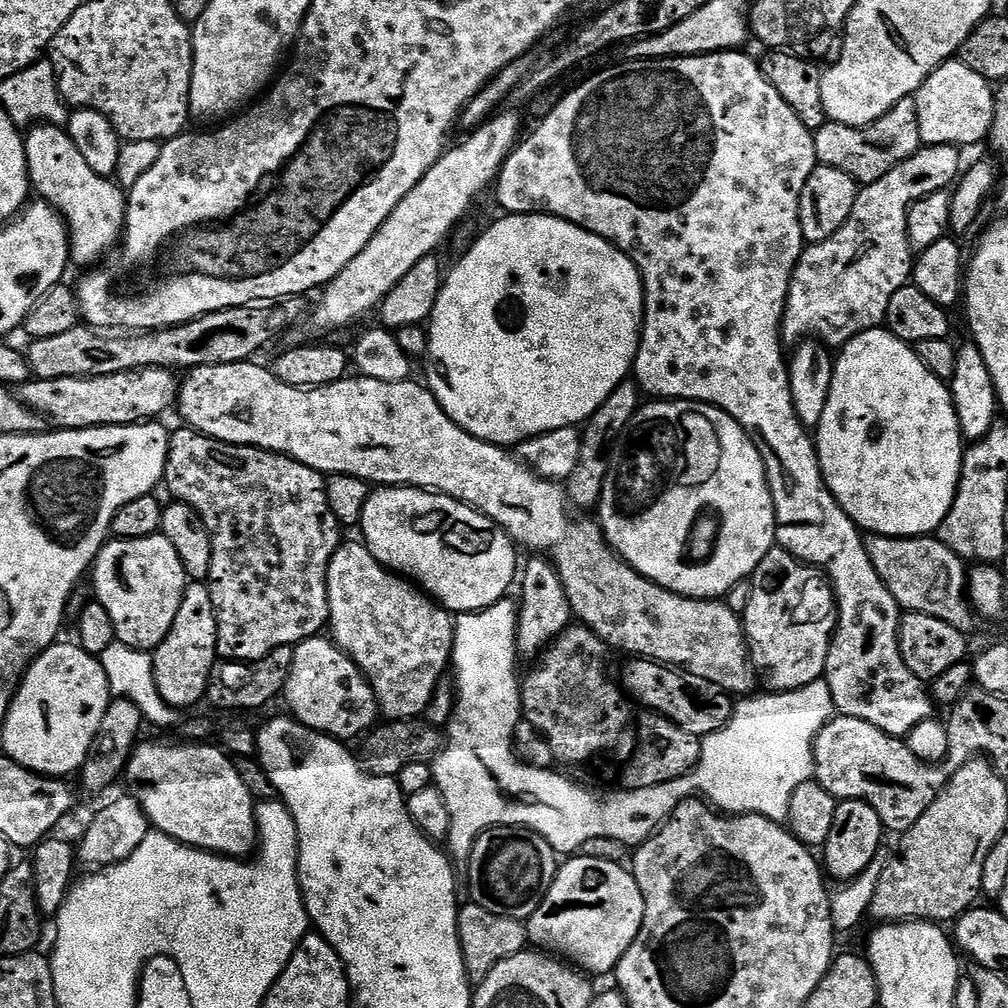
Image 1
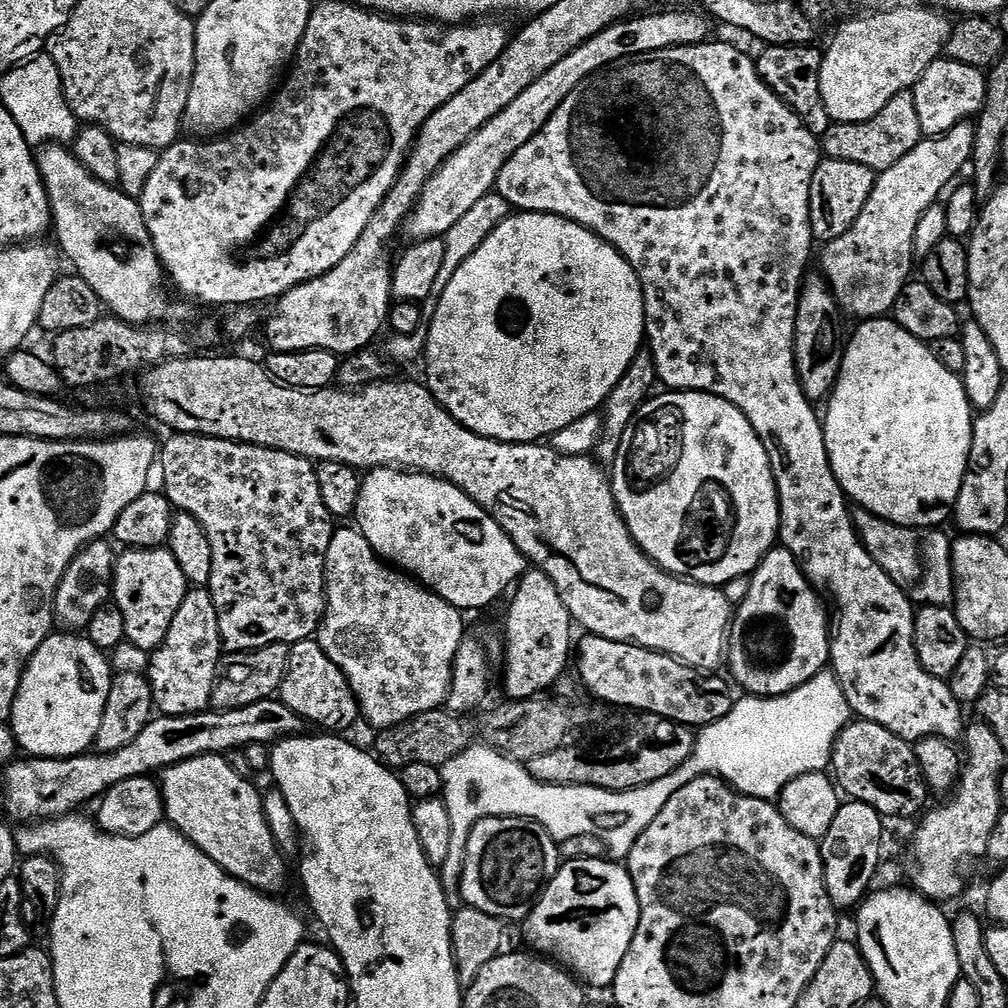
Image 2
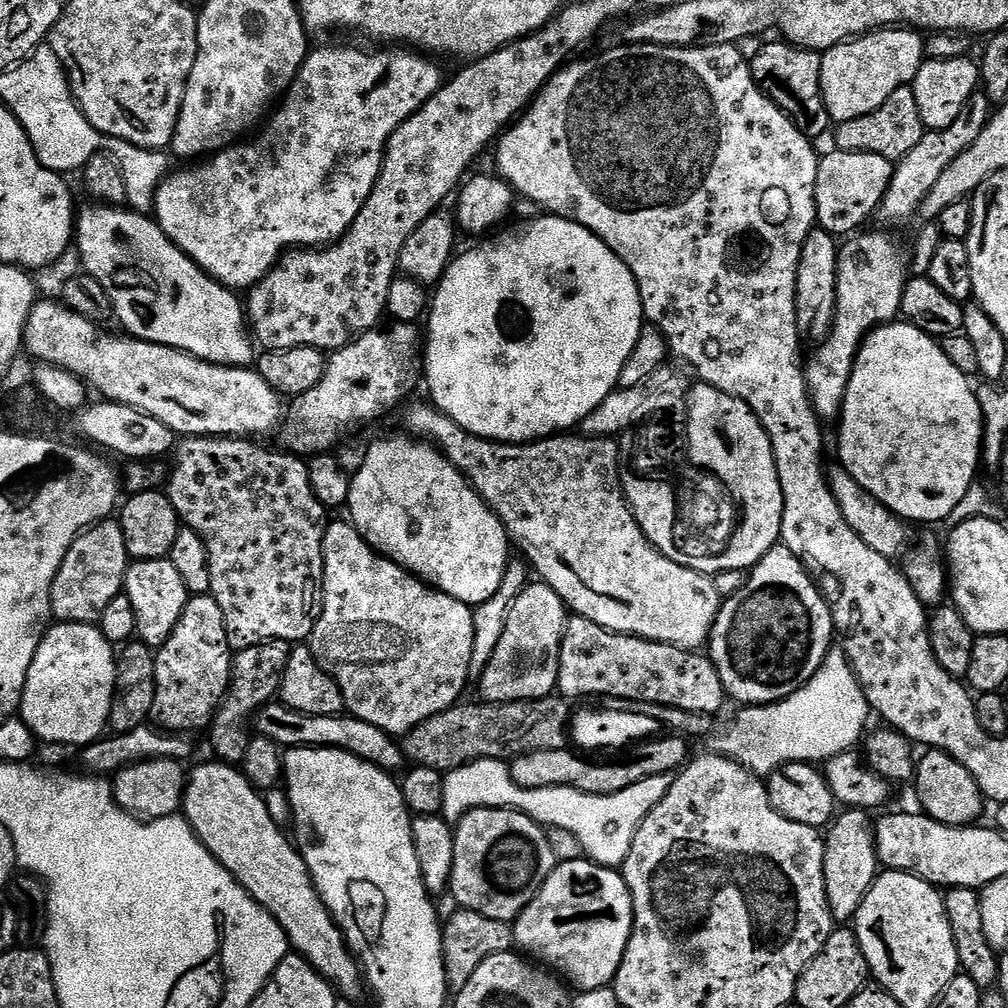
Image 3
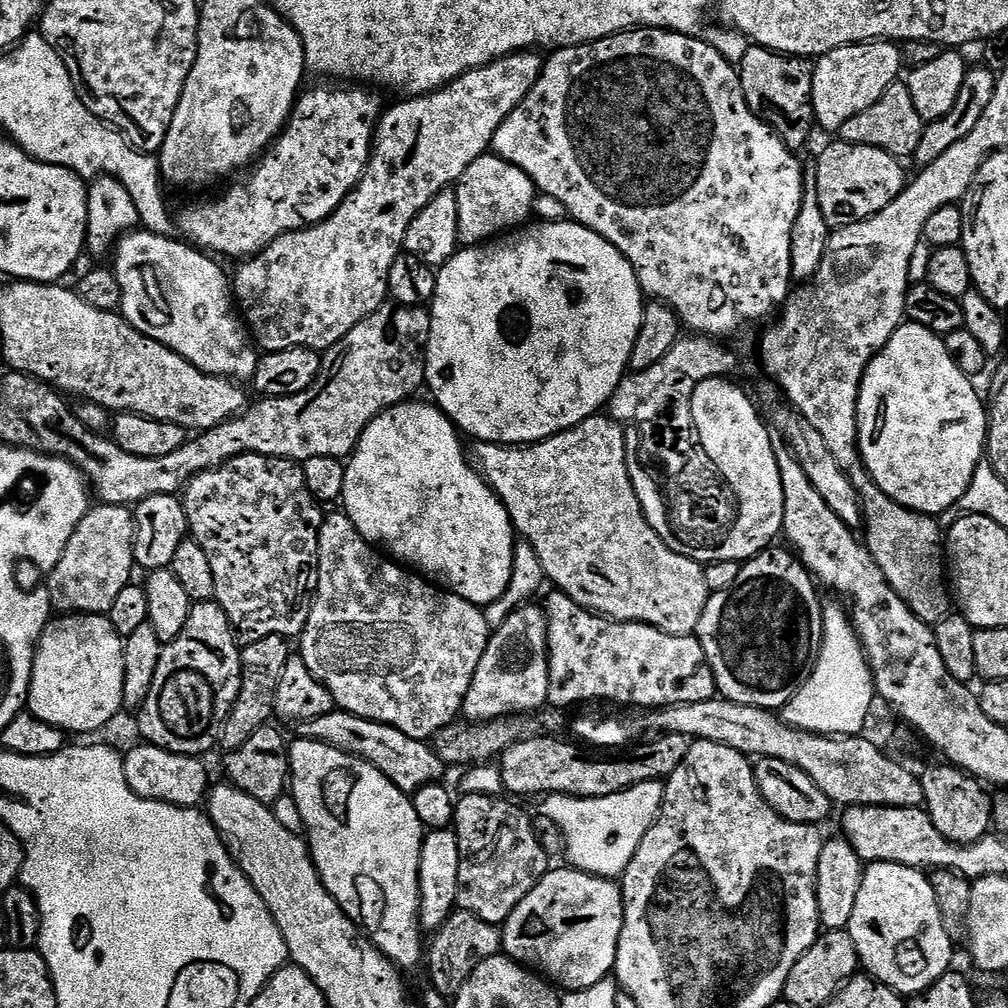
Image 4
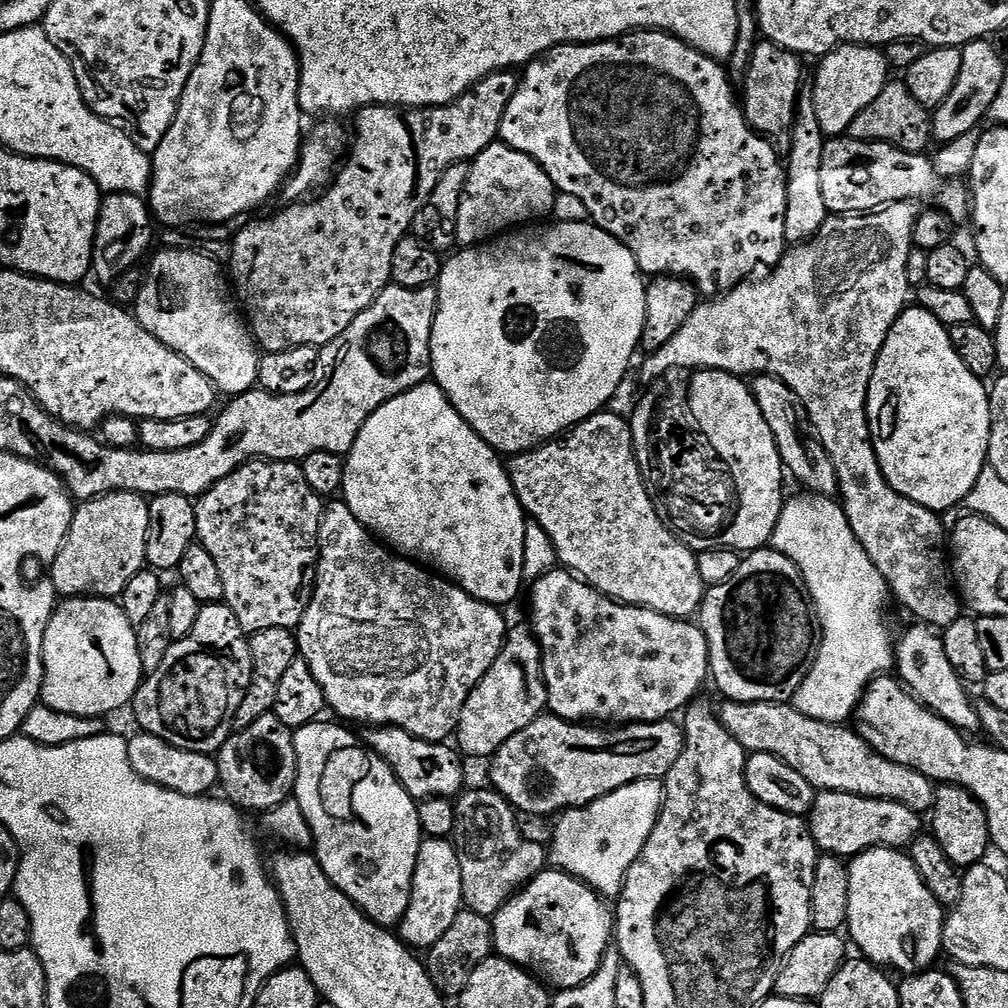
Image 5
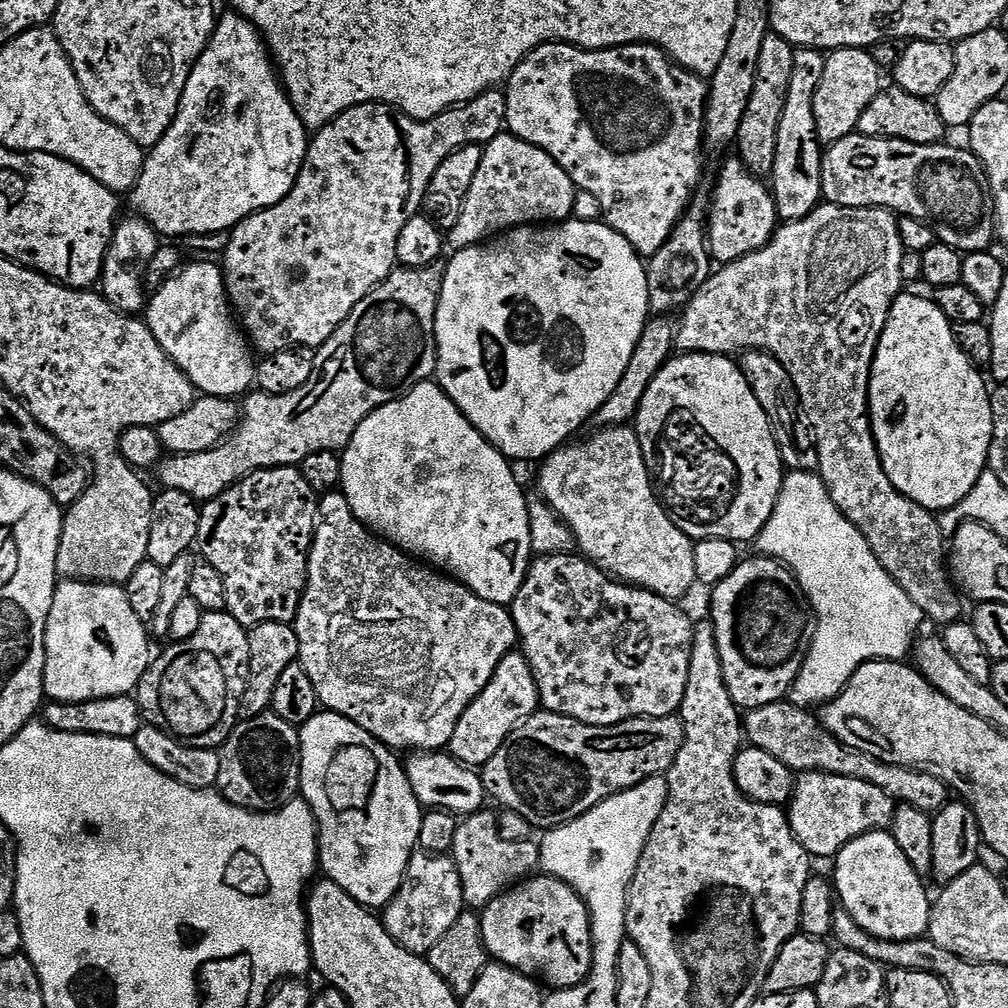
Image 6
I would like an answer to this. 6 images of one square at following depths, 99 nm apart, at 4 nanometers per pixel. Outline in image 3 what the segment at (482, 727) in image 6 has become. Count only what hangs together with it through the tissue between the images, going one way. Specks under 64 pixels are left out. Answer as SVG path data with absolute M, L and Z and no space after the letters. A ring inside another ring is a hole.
M529 582L514 598L513 604L509 606L502 638L499 639L489 664L478 677L480 692L484 695L481 697L490 704L509 704L519 700L540 700L544 696L553 695L558 688L560 643L564 637L564 625L568 623L569 619L564 599L549 584Z

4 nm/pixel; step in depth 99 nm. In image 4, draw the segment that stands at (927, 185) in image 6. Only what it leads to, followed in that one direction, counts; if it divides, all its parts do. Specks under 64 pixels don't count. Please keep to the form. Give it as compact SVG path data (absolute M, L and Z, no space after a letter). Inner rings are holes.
M835 142L820 156L814 175L818 190L818 206L833 229L845 228L856 220L868 220L877 216L906 187L904 168L897 157L886 150L861 144Z

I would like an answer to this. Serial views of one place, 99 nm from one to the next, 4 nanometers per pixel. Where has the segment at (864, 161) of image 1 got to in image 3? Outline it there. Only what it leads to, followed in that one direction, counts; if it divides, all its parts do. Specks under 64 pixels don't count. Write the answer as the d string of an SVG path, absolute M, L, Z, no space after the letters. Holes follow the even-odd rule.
M911 87L899 88L886 98L878 110L866 114L862 118L850 118L850 122L836 124L835 147L842 152L869 152L870 154L882 154L882 158L898 162L918 142L922 142L926 131L922 122L922 114L918 114L918 101L914 99Z

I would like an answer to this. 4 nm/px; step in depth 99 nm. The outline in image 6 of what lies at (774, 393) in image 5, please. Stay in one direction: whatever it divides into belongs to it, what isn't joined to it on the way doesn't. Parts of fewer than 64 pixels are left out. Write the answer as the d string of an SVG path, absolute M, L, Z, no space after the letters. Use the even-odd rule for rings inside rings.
M749 350L739 353L738 363L746 382L750 382L750 390L754 390L754 398L758 398L758 406L766 410L766 418L772 427L780 457L784 460L785 469L794 472L816 472L818 469L818 454L811 435L796 436L796 412L801 411L798 390L786 374L786 366L778 362L768 352L763 350Z

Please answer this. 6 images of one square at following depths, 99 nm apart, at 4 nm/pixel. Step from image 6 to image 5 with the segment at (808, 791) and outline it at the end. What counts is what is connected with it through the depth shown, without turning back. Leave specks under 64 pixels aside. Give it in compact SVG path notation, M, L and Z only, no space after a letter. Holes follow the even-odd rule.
M817 791L816 801L806 819L817 849L821 853L841 858L851 858L871 848L904 850L922 832L921 813L902 806L902 802L845 792Z

